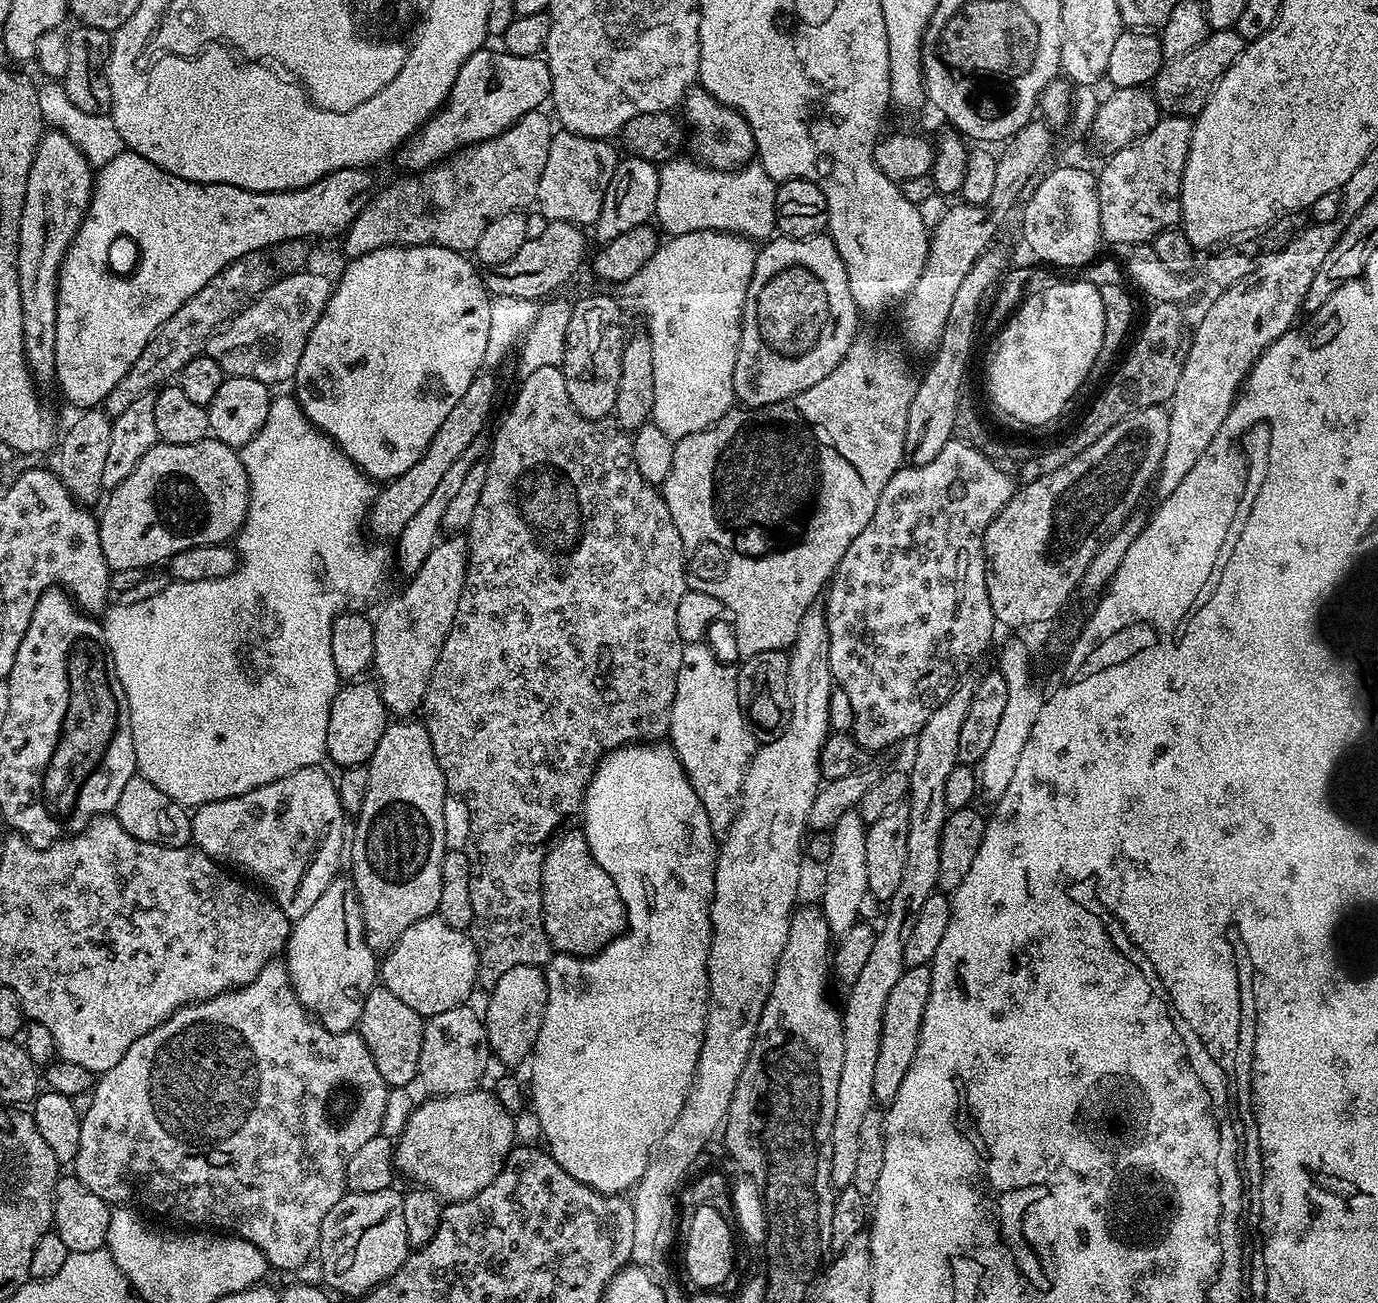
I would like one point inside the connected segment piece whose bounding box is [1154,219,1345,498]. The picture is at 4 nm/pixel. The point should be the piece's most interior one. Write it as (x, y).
(1248, 316)

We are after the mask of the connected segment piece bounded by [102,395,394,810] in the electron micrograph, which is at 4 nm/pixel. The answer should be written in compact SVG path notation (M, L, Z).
M277 395L273 399L262 430L258 430L258 434L254 434L254 438L250 438L250 442L246 442L239 453L242 466L246 466L248 489L252 497L248 503L244 527L234 537L238 557L236 569L226 578L210 578L206 582L170 582L162 594L154 594L154 598L146 598L146 602L134 602L134 606L113 603L102 616L118 682L122 682L122 690L130 706L136 771L151 784L158 786L162 794L192 810L202 804L234 798L258 786L278 782L278 778L286 778L286 774L294 774L294 770L315 768L325 763L328 755L326 722L330 722L330 706L336 697L337 688L342 684L334 670L334 654L330 654L332 627L340 613L364 612L367 604L374 603L388 580L388 571L394 568L394 556L387 543L372 542L372 545L368 545L360 537L360 528L362 532L368 509L378 491L377 485L356 467L356 463L326 433L313 428L300 409L300 404L291 395Z

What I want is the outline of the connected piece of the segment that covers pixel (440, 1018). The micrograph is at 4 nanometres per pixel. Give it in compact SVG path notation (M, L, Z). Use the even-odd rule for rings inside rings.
M461 1006L454 1010L442 1010L442 1014L434 1014L427 1017L422 1030L422 1054L420 1055L420 1071L418 1073L419 1083L424 1083L429 1088L429 1093L437 1096L449 1096L450 1094L462 1094L463 1092L474 1092L481 1087L480 1079L488 1072L488 1058L490 1060L490 1051L487 1040L487 1030L484 1028L484 1022L479 1011L475 1012L472 1006Z

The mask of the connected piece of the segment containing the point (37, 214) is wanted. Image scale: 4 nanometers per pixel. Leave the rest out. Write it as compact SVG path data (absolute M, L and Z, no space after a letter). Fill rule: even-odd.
M55 130L45 131L36 147L34 162L30 166L30 174L26 178L26 198L22 206L22 222L18 230L18 290L22 294L22 330L24 331L24 353L28 369L32 371L32 379L37 385L52 384L56 379L56 359L54 358L54 342L56 341L56 323L58 322L58 298L56 287L60 281L60 266L64 263L64 255L72 245L72 239L84 221L88 204L92 201L92 182L94 168L66 134Z

